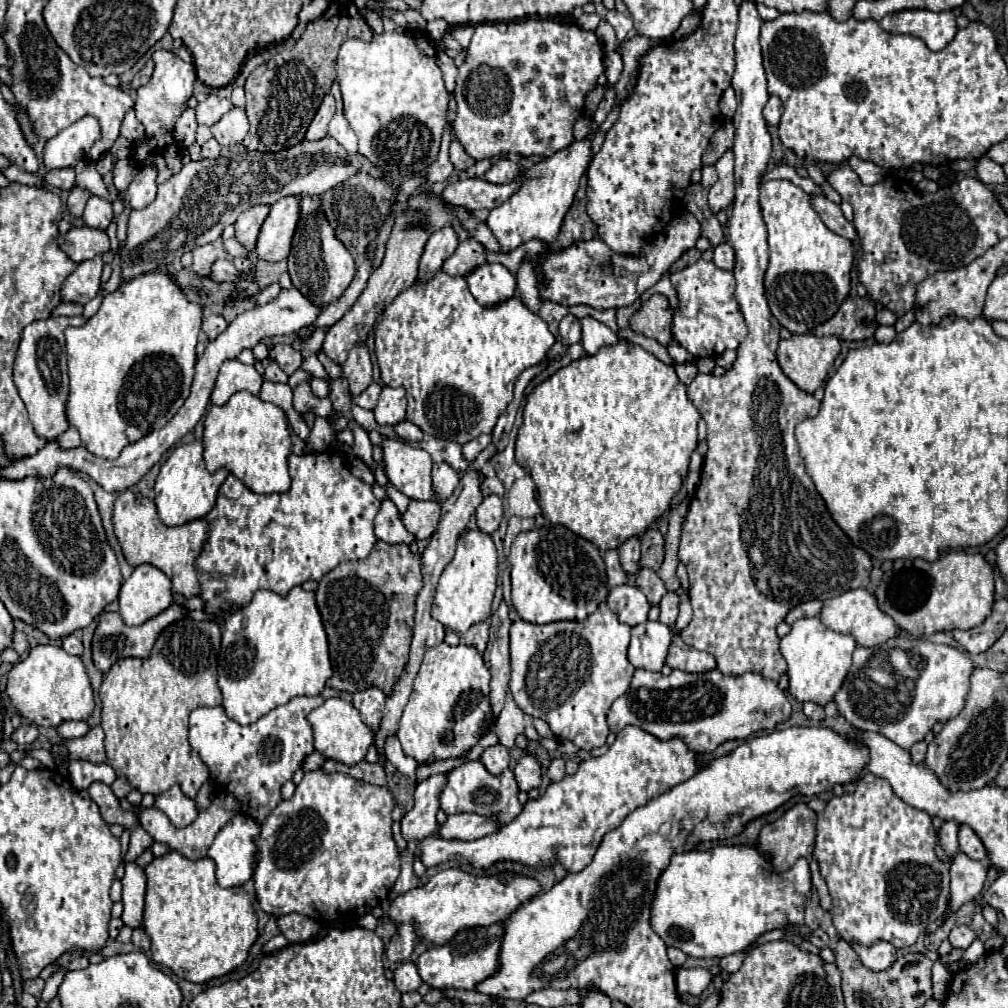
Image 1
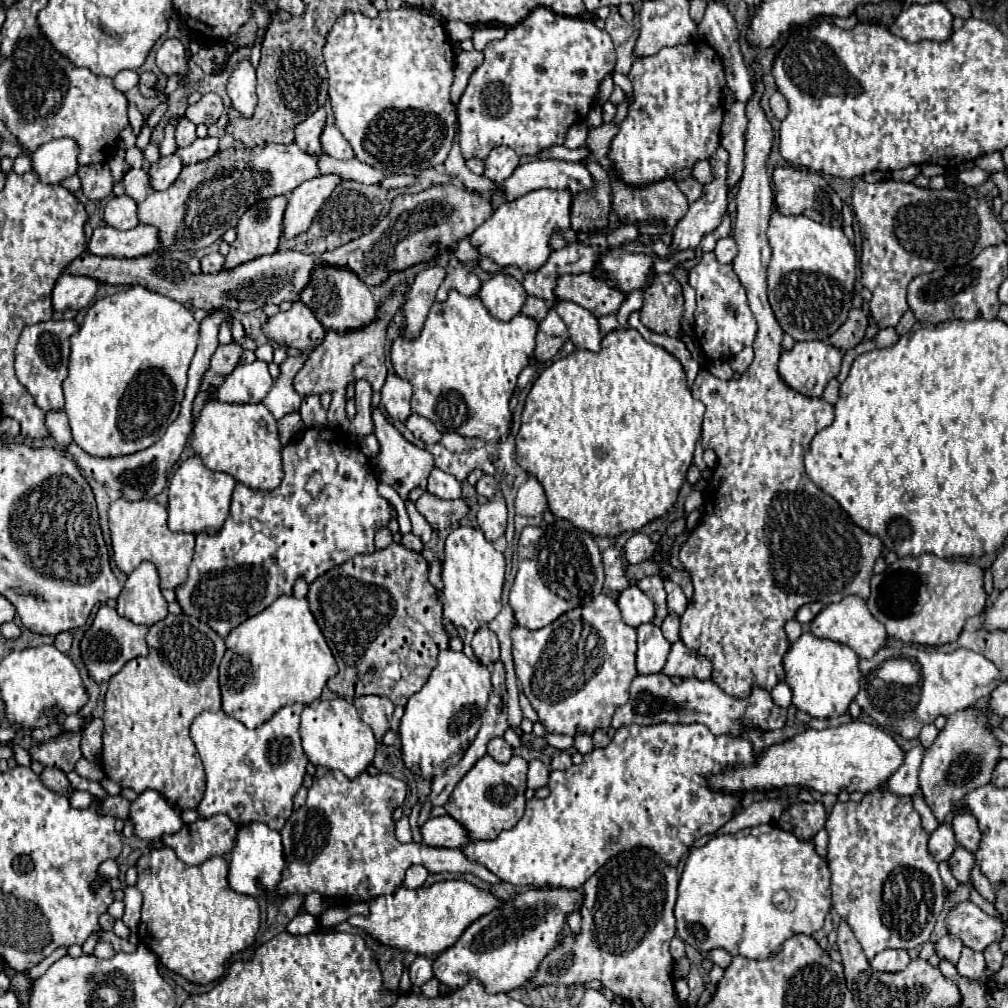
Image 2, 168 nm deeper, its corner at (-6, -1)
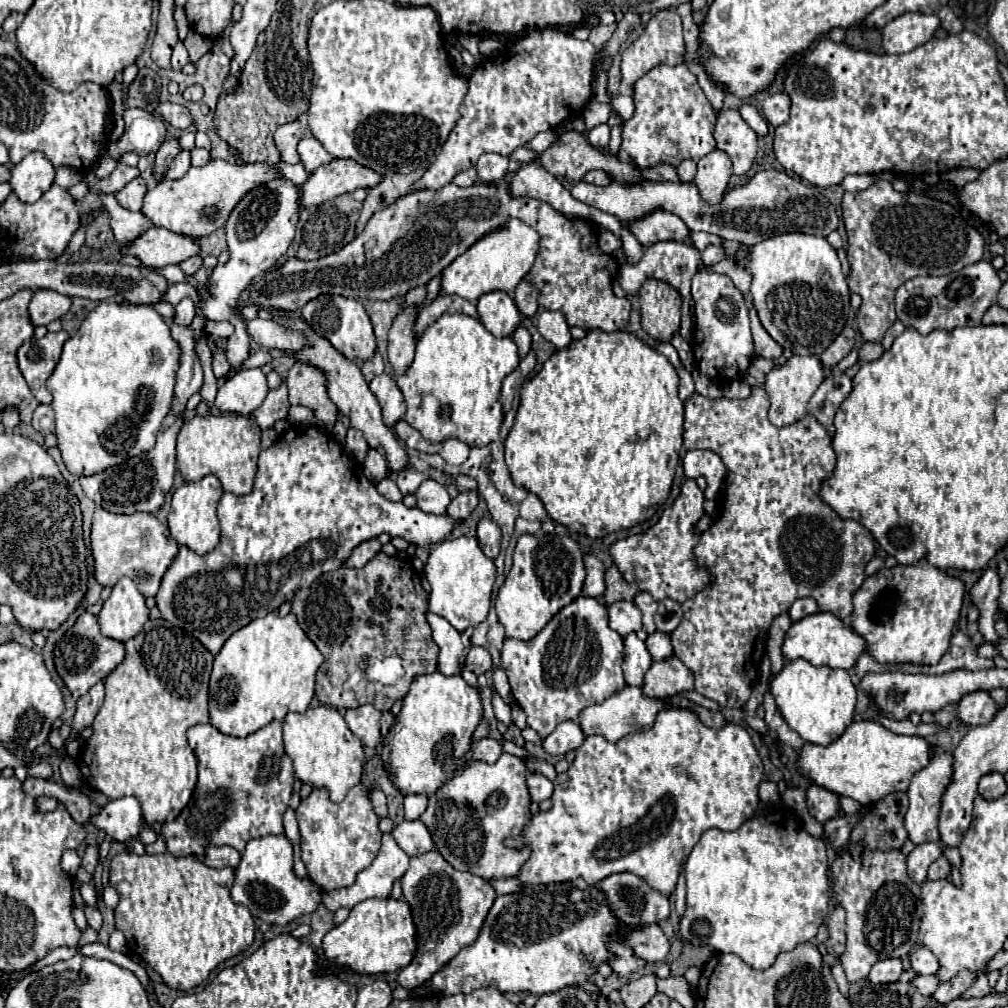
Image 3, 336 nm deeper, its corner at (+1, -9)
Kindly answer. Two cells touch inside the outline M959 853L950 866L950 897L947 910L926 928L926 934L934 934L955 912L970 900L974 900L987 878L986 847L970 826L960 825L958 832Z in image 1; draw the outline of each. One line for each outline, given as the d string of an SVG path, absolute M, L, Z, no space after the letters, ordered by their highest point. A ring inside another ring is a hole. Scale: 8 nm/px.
M960 825L958 832L959 851L966 854L967 858L988 862L986 847L982 840L978 838L974 830L970 826Z
M961 852L955 854L949 870L951 881L947 910L928 925L926 934L934 934L961 906L974 900L982 892L987 878L987 868L986 862L972 860Z

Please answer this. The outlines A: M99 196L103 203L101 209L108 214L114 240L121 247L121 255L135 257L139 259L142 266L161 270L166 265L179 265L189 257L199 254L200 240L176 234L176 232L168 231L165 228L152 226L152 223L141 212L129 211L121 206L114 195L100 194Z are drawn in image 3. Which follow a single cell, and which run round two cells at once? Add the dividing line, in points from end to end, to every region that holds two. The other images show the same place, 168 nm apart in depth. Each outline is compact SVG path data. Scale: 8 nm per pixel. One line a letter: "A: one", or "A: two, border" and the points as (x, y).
A: two, border (151, 225), (147, 230), (132, 238), (125, 245), (120, 246)

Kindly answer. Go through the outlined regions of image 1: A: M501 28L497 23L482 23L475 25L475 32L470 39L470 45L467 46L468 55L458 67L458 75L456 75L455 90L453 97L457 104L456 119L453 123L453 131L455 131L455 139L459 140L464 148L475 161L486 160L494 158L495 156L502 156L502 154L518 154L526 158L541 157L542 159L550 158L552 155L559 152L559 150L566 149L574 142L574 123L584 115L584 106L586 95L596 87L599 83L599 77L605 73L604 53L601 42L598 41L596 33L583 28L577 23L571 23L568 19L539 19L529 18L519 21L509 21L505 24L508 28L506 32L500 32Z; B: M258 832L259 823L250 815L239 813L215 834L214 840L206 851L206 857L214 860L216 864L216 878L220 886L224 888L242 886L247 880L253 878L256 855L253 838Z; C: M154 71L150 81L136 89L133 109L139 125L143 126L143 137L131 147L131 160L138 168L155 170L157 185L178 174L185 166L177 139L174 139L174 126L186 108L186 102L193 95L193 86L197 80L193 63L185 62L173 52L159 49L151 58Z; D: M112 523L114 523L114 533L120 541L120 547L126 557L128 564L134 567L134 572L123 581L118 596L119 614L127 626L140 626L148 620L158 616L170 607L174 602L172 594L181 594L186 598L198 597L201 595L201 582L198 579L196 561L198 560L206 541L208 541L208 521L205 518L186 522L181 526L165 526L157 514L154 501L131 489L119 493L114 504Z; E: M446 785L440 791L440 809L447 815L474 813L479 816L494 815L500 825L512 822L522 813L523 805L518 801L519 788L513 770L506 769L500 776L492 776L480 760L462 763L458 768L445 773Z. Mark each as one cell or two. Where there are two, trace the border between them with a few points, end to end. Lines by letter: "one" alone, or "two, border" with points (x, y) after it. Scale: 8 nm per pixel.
A: one
B: one
C: one
D: two, border (134, 567), (141, 563), (155, 565), (171, 581), (171, 587), (175, 592)
E: one

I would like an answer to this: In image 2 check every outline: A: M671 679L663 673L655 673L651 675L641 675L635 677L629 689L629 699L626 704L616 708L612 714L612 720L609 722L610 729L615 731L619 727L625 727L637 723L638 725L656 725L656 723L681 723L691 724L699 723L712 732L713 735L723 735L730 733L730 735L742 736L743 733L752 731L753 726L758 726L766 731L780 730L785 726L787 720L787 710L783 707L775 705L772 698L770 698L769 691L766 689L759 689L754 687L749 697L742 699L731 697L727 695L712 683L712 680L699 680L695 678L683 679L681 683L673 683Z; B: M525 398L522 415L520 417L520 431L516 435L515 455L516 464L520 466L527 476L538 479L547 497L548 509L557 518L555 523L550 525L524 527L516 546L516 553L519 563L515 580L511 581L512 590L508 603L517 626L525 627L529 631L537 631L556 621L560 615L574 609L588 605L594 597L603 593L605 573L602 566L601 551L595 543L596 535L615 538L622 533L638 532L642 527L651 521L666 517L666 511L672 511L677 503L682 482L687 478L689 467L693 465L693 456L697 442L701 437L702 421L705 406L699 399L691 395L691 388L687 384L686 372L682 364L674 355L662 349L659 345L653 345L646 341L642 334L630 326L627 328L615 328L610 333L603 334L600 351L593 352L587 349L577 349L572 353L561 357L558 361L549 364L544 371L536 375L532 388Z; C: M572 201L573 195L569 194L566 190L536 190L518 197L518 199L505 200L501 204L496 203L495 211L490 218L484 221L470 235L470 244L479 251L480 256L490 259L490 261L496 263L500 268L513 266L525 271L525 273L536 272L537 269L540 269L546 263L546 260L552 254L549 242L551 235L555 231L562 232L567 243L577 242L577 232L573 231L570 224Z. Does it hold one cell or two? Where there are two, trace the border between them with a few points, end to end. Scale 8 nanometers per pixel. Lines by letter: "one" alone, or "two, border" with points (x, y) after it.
A: one
B: two, border (557, 519), (567, 519), (578, 528), (586, 530), (593, 536)
C: one

